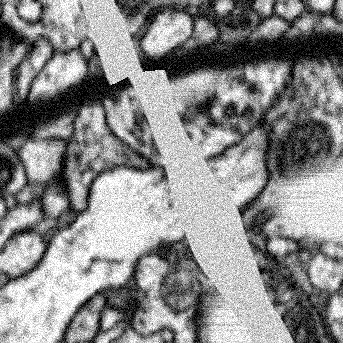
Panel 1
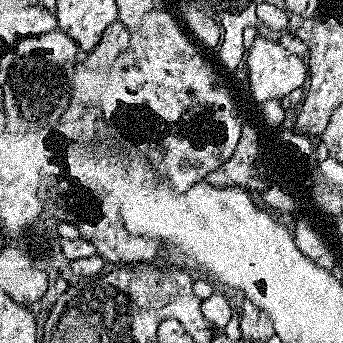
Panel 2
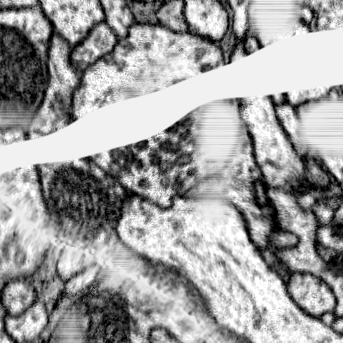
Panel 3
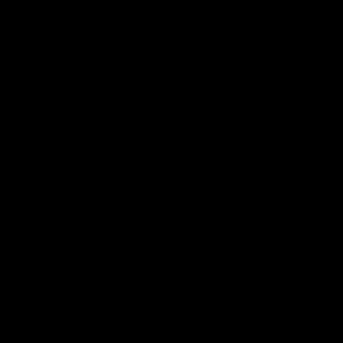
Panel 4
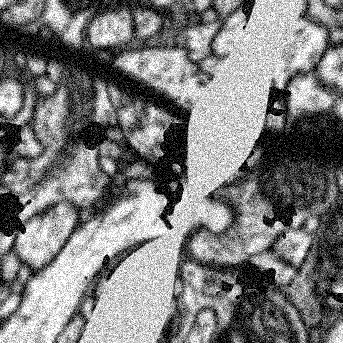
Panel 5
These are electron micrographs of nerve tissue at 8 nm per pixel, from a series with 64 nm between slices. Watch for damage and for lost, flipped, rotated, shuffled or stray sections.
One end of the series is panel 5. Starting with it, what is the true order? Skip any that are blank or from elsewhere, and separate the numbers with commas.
5, 2, 3, 1

